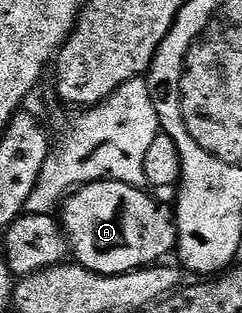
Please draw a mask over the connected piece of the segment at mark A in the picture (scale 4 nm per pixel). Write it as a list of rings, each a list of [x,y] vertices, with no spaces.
[[[98,180],[76,188],[66,197],[62,205],[61,223],[67,233],[70,251],[82,268],[88,268],[99,276],[120,276],[126,272],[136,272],[139,268],[158,265],[167,255],[176,251],[176,226],[172,209],[158,204],[150,191],[134,188],[116,180]]]

